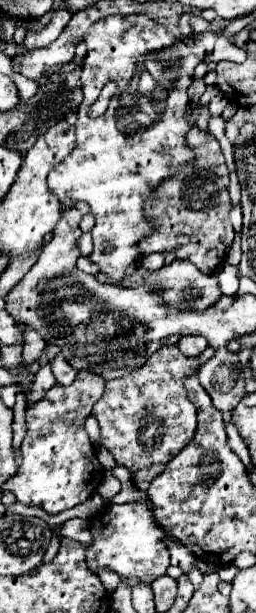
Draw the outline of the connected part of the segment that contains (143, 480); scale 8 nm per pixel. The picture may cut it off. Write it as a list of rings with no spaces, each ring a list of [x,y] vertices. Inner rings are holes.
[[[154,464],[154,466],[142,468],[142,470],[138,470],[138,472],[132,474],[132,482],[134,482],[134,486],[136,486],[138,490],[146,492],[148,486],[150,486],[150,482],[154,480],[154,476],[158,476],[162,470],[164,470],[164,464]]]

